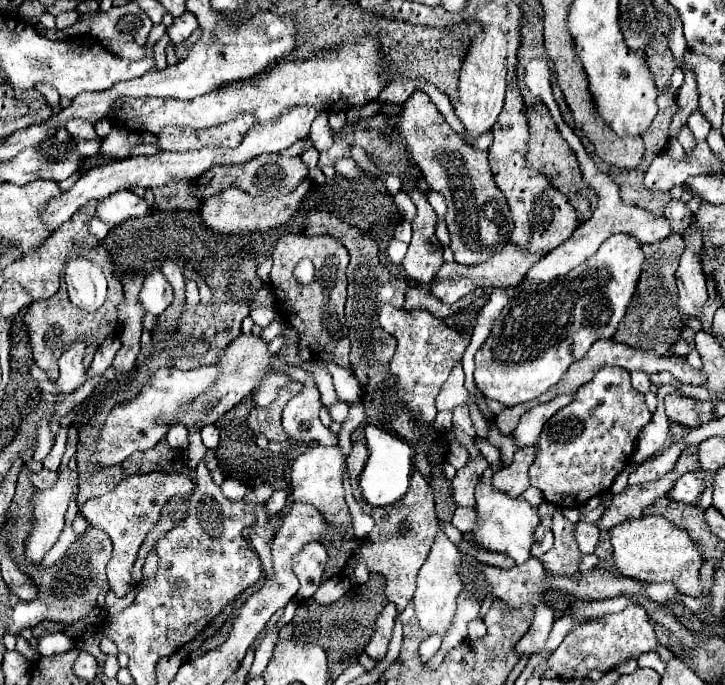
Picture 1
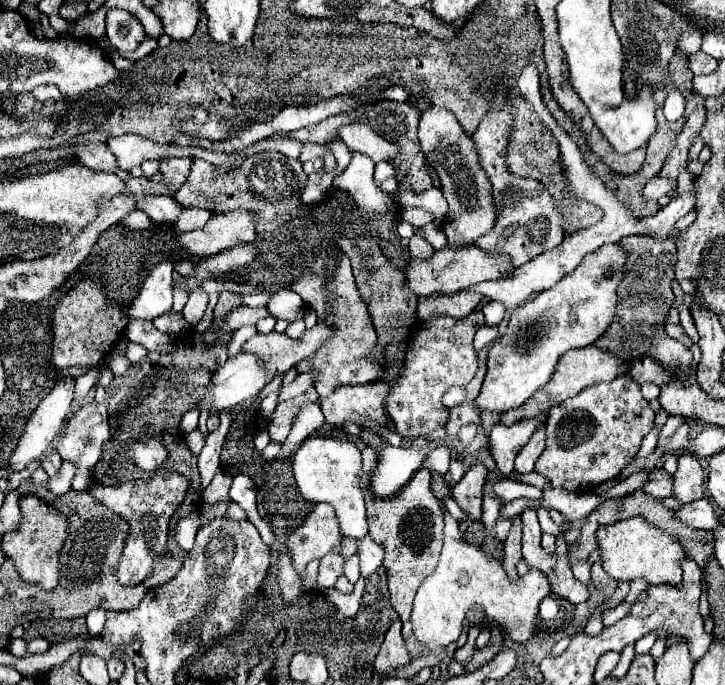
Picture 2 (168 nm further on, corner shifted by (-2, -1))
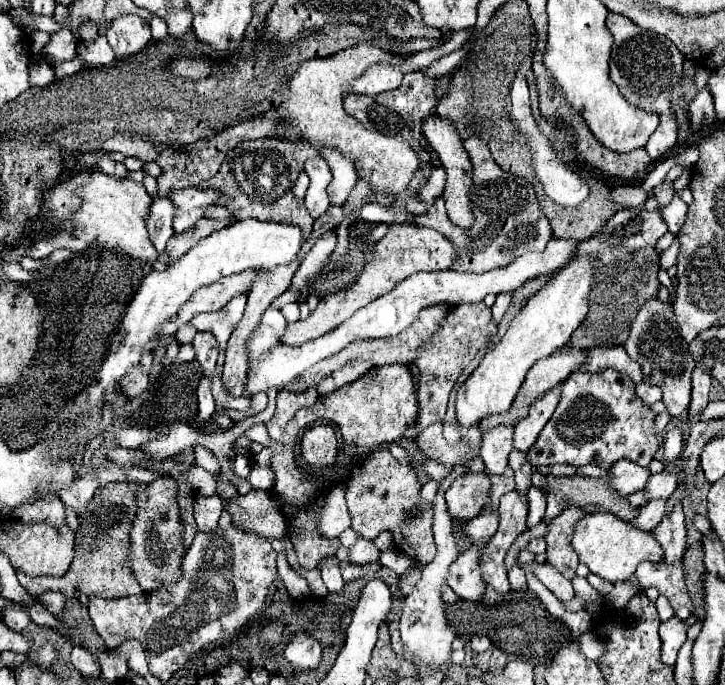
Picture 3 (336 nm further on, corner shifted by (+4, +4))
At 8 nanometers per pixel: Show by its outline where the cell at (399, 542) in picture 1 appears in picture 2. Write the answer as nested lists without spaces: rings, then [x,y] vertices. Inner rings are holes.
[[[366,446],[362,450],[360,488],[368,508],[370,536],[386,552],[384,568],[386,568],[386,574],[390,576],[390,590],[388,590],[390,602],[394,610],[398,612],[400,620],[408,620],[412,612],[414,594],[420,582],[434,570],[438,562],[438,554],[442,550],[442,528],[444,528],[442,506],[430,490],[430,472],[426,468],[418,470],[418,474],[414,474],[414,478],[406,484],[406,490],[402,490],[402,494],[398,494],[394,500],[376,500],[368,488],[370,470],[374,470],[374,458],[376,458],[376,452]]]

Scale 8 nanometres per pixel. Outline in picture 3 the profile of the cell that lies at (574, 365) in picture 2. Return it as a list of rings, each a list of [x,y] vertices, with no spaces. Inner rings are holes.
[[[566,347],[566,351],[562,353],[552,353],[552,357],[546,357],[544,361],[536,361],[536,365],[532,365],[532,369],[526,373],[524,385],[520,387],[520,393],[516,395],[512,409],[508,409],[508,413],[502,413],[500,417],[484,417],[484,421],[480,421],[478,425],[480,431],[484,433],[498,425],[514,427],[520,419],[528,415],[530,403],[536,401],[540,393],[546,393],[548,389],[562,383],[584,361],[586,361],[584,351],[574,349],[574,347]]]

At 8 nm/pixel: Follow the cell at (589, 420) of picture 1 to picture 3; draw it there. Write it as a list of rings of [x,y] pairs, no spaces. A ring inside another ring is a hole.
[[[614,369],[596,375],[576,371],[564,381],[562,399],[528,451],[528,461],[534,467],[556,463],[582,467],[596,463],[608,469],[618,459],[630,459],[648,467],[664,439],[662,431],[656,429],[654,419],[656,413],[640,401],[634,391],[634,383],[624,377],[624,373],[616,373]]]

